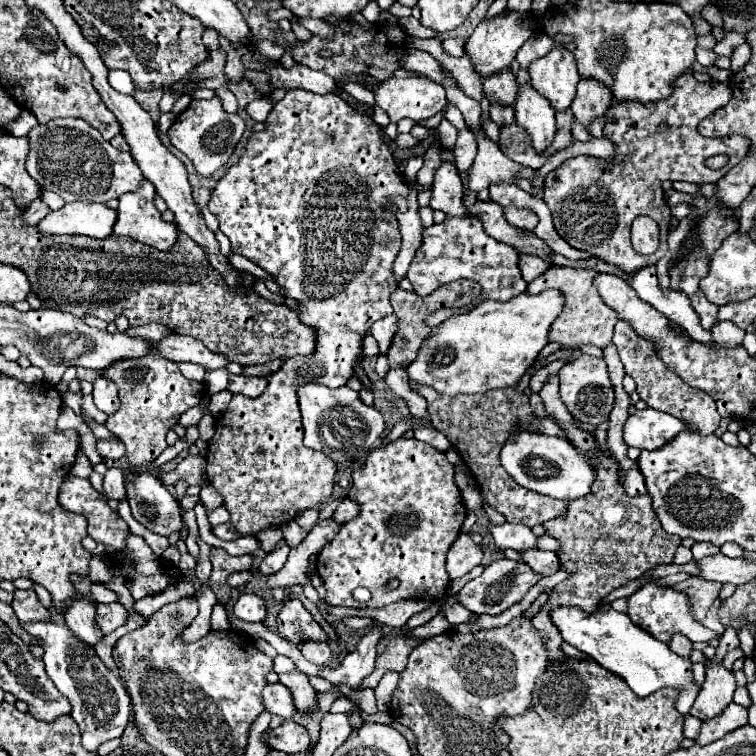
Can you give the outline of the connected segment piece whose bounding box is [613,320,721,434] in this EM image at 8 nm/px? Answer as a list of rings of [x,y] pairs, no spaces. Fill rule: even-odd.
[[[619,320],[615,324],[615,336],[613,336],[613,344],[617,346],[617,352],[621,356],[621,362],[625,366],[625,372],[637,382],[637,394],[641,396],[641,400],[661,412],[673,414],[677,418],[681,418],[687,424],[693,424],[697,428],[699,434],[713,434],[721,422],[717,408],[715,408],[715,400],[703,392],[697,390],[693,386],[687,386],[685,382],[681,382],[679,376],[675,376],[673,372],[669,372],[665,368],[665,364],[657,358],[655,348],[649,340],[643,340],[629,322]]]

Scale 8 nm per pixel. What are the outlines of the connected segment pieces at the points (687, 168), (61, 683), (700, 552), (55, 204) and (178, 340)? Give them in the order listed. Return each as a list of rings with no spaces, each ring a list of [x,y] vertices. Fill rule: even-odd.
[[[689,70],[677,78],[675,90],[667,100],[651,104],[621,102],[611,106],[605,114],[603,132],[617,144],[617,154],[615,158],[607,158],[609,166],[603,168],[603,160],[595,160],[591,156],[577,156],[545,176],[543,200],[553,214],[553,224],[559,236],[573,248],[589,252],[625,274],[635,274],[639,268],[655,266],[667,252],[671,220],[667,200],[663,200],[661,182],[687,180],[715,184],[723,172],[729,172],[735,164],[739,164],[751,148],[751,142],[745,136],[705,138],[697,130],[697,124],[703,118],[711,116],[717,108],[723,108],[729,100],[731,90],[727,84],[701,84]],[[663,122],[669,124],[669,130],[665,132],[659,130],[659,124]],[[717,154],[725,154],[729,162],[721,170],[711,170],[705,162]],[[641,214],[657,220],[661,230],[659,250],[649,256],[637,254],[629,238],[631,222]]]
[[[21,622],[21,626],[31,636],[43,640],[41,646],[45,648],[43,662],[47,676],[53,680],[57,690],[69,698],[73,706],[71,716],[81,728],[83,748],[97,754],[97,748],[103,742],[119,738],[127,726],[127,718],[131,714],[131,700],[127,698],[125,688],[115,678],[115,674],[107,670],[107,666],[101,662],[95,650],[77,640],[67,626],[59,626],[55,622]]]
[[[695,544],[695,546],[691,548],[691,552],[693,552],[693,558],[695,558],[695,560],[701,560],[701,558],[711,556],[711,554],[717,554],[719,548],[713,546],[713,544]]]
[[[42,190],[41,199],[52,211],[57,211],[65,205],[65,201],[54,192]]]
[[[169,334],[159,342],[159,350],[165,358],[175,360],[175,362],[193,362],[199,364],[207,370],[217,370],[217,368],[227,368],[231,360],[219,352],[211,352],[203,342],[191,338],[191,336],[181,336],[181,334]]]

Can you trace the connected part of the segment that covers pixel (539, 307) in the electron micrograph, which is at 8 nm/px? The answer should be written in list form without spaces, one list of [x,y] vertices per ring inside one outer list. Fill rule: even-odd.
[[[545,290],[537,296],[519,294],[507,302],[485,300],[471,312],[451,316],[433,330],[421,344],[417,358],[407,366],[409,380],[419,386],[431,386],[447,396],[515,386],[545,348],[549,326],[561,310],[563,296],[557,290]]]

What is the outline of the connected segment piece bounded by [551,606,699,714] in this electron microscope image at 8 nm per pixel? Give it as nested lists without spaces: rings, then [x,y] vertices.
[[[557,608],[551,612],[553,624],[559,628],[565,642],[575,646],[577,650],[589,654],[597,664],[607,668],[609,672],[621,676],[629,688],[641,698],[651,696],[659,688],[679,688],[681,693],[677,699],[677,710],[681,714],[690,712],[691,706],[697,697],[699,688],[693,682],[691,674],[691,660],[685,660],[671,652],[671,648],[659,640],[655,640],[651,634],[643,632],[639,626],[631,622],[631,618],[617,610],[597,610],[595,614],[587,614],[581,608]]]

